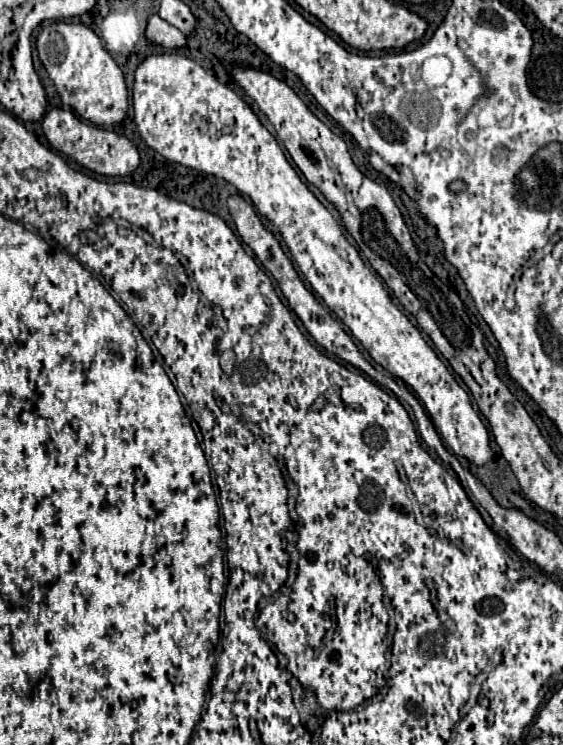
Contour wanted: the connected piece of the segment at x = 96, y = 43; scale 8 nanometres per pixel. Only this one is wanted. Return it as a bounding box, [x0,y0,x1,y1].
[37,21,127,127]

